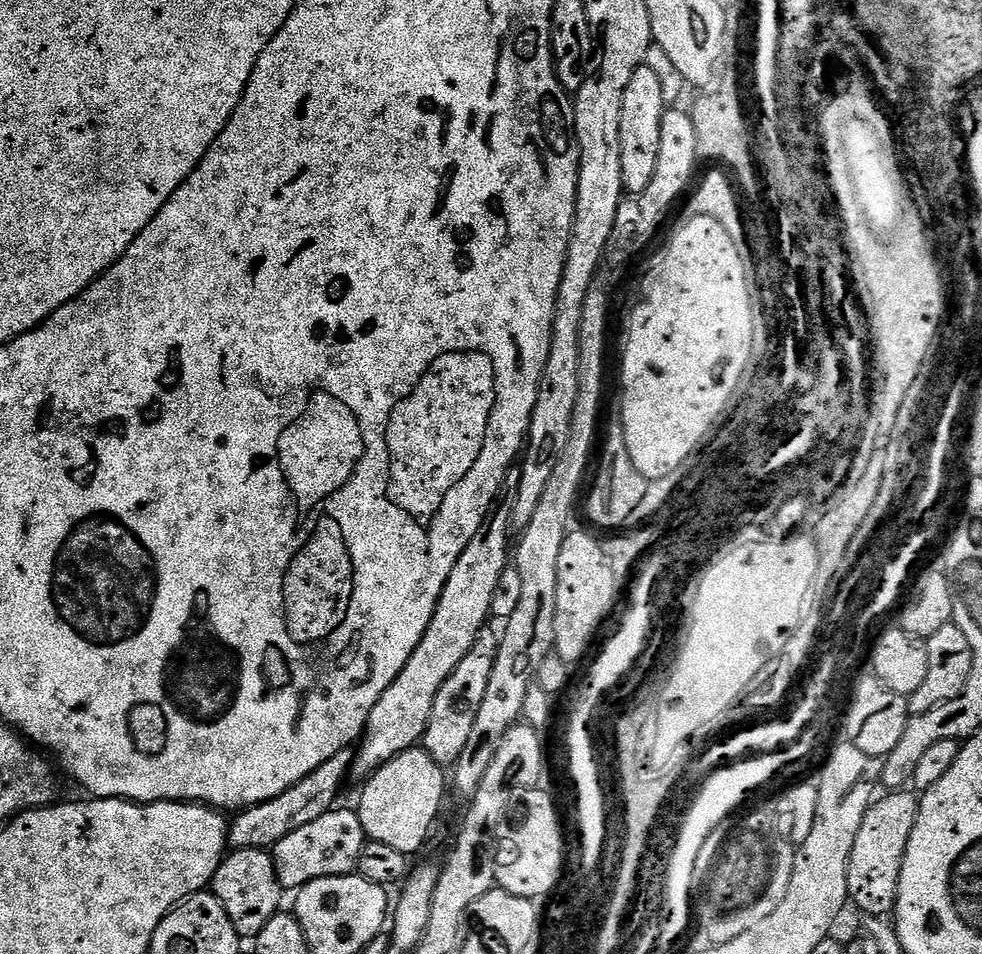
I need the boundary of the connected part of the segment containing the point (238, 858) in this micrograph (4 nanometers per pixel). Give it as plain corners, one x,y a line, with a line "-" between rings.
237,848
229,851
220,861
212,879
210,890
222,902
222,910
230,914
234,930
242,938
254,938
270,922
270,918
281,911
282,889
278,874
274,870
271,851
262,848

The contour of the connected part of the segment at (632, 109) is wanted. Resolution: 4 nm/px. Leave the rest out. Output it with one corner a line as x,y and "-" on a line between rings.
646,67
634,70
630,86
626,86
626,98
622,98
622,182
628,196
642,194
654,178
665,111
662,82
658,82
654,70

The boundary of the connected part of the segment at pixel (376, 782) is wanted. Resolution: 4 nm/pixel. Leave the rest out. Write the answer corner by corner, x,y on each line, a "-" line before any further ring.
417,746
406,749
390,762
373,772
363,785
364,793
360,796
358,811
360,821
364,827
364,834
368,840
377,840
386,846
394,846
394,850
405,854
413,854
428,840
428,831
440,812
440,803
444,800
444,784
446,788
446,772
441,765
434,762
434,758
425,752
423,747

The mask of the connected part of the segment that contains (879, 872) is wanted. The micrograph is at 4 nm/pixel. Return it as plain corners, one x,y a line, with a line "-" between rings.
892,790
884,795
888,796
881,795
873,799
866,810
866,818
862,818
862,826
858,830
858,838
854,838
854,850
850,854
848,867
848,899
862,911
869,912
867,915
872,918
884,918
893,911
906,854
906,842
910,842
910,834
914,830
914,822
920,809
919,799
911,791

